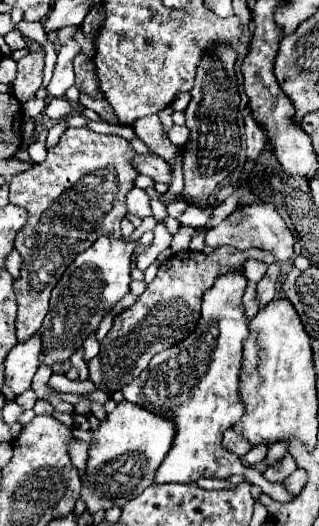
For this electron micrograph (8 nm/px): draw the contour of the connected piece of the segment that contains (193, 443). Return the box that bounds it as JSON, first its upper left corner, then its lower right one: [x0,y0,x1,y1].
[123,271,294,503]

